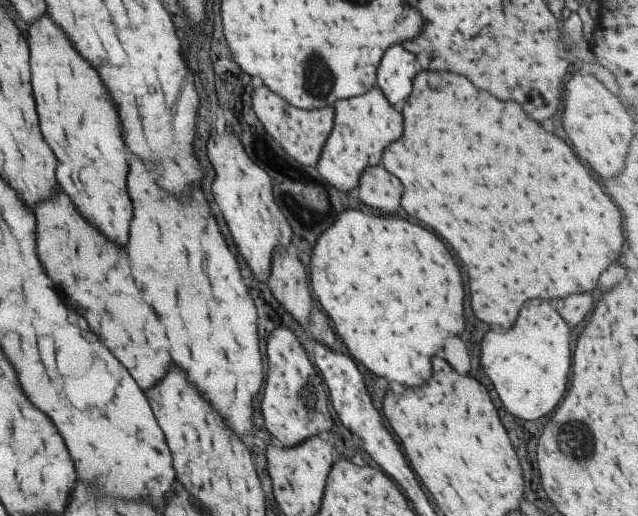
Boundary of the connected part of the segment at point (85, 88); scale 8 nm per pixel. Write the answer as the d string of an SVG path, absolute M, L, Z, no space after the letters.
M48 16L28 28L32 94L39 127L57 158L58 187L69 195L78 212L108 240L126 246L132 220L132 202L126 192L130 154L120 150L120 120L96 69L77 52L66 32Z

